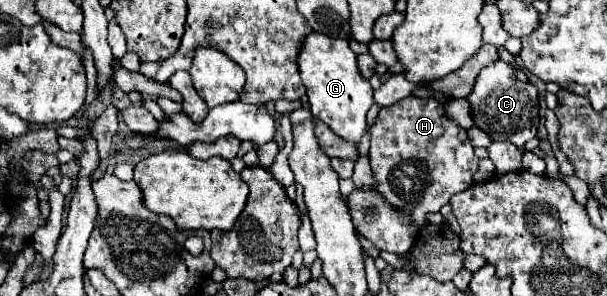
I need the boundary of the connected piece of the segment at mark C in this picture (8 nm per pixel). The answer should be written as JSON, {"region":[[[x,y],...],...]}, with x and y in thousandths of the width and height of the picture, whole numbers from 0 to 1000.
{"region":[[[815,206],[802,220],[786,274],[779,307],[773,314],[773,348],[779,375],[783,422],[809,456],[812,476],[842,476],[855,503],[881,463],[888,422],[888,334],[885,294],[875,280],[862,280],[848,260],[845,226],[829,206]]]}

